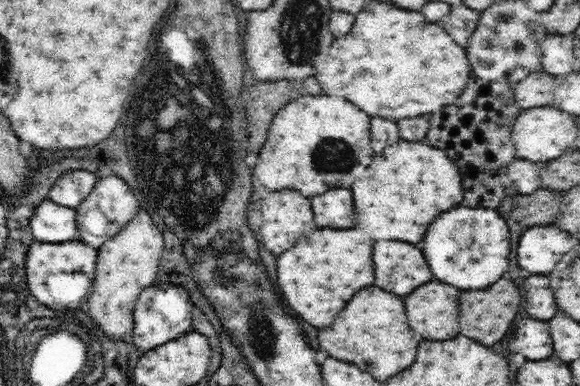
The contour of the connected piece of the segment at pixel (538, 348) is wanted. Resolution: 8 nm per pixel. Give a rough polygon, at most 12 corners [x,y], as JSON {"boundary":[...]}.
{"boundary":[[524,318],[510,348],[528,360],[550,358],[550,324]]}

